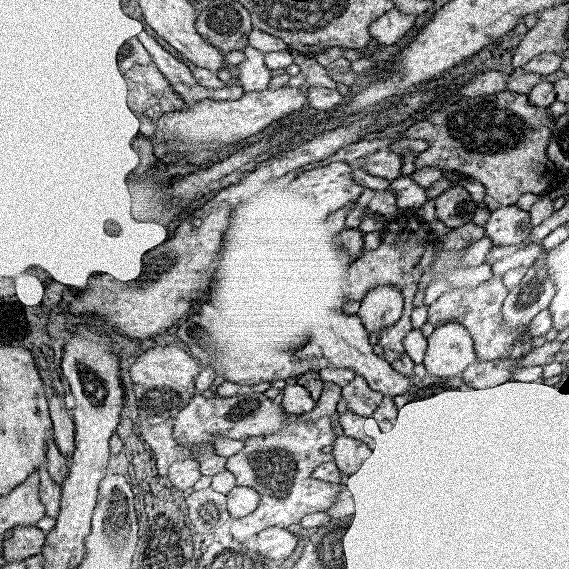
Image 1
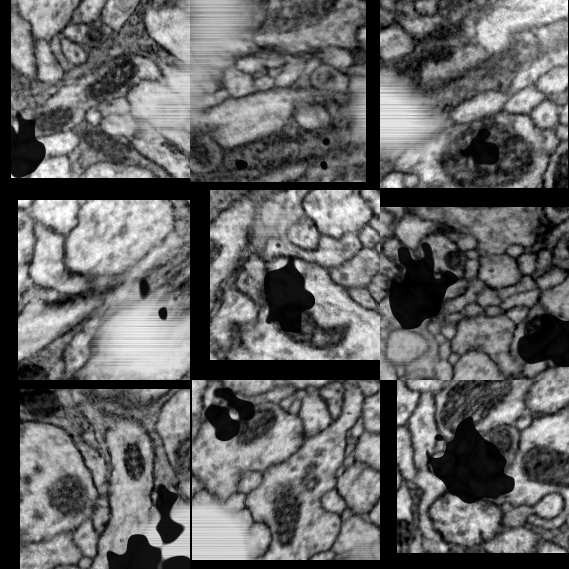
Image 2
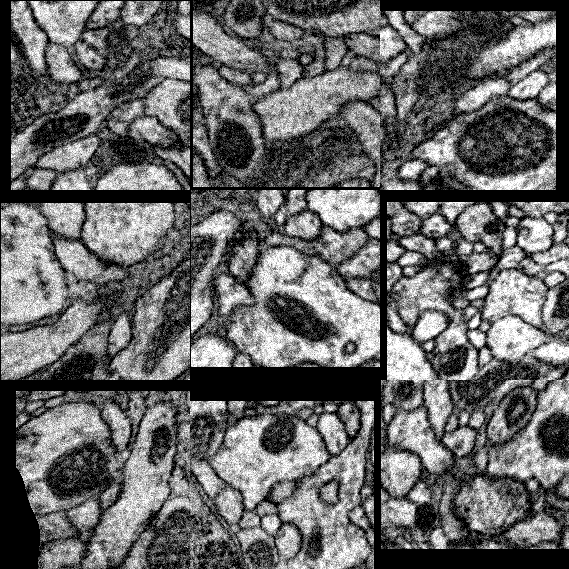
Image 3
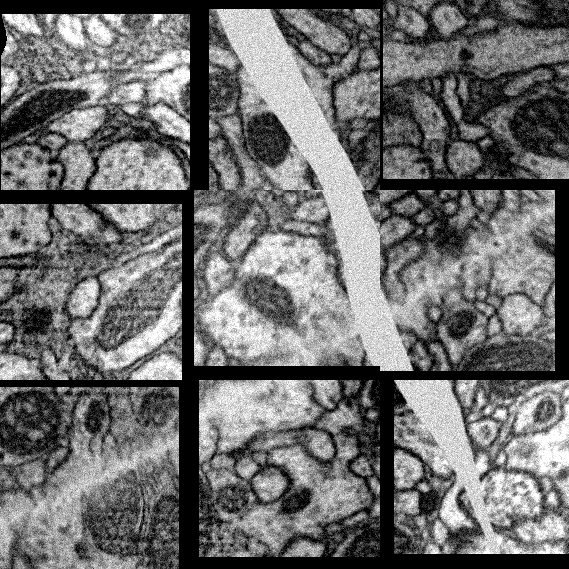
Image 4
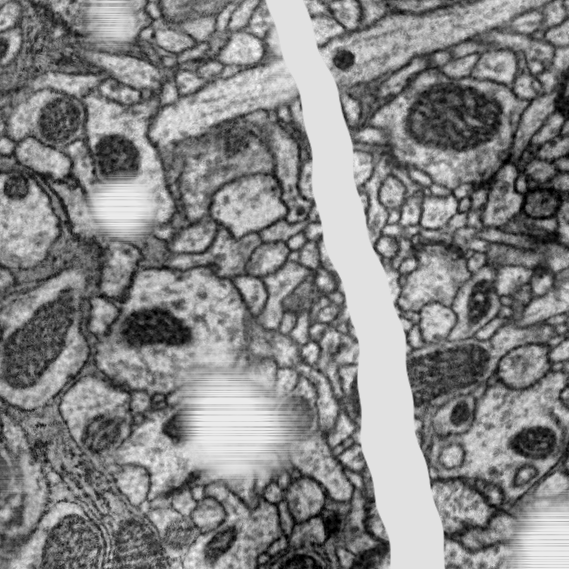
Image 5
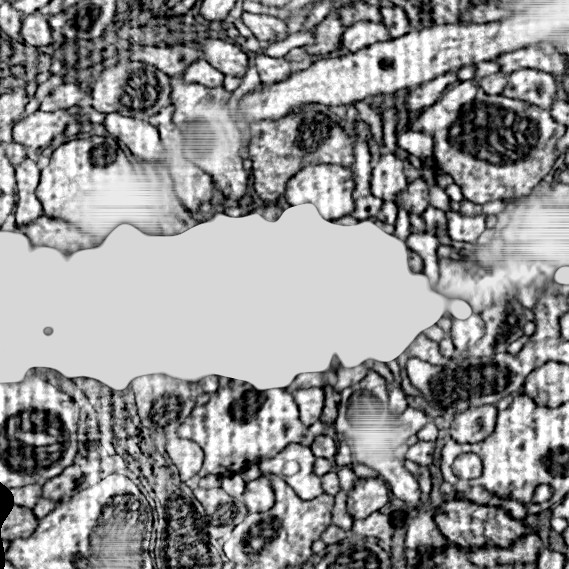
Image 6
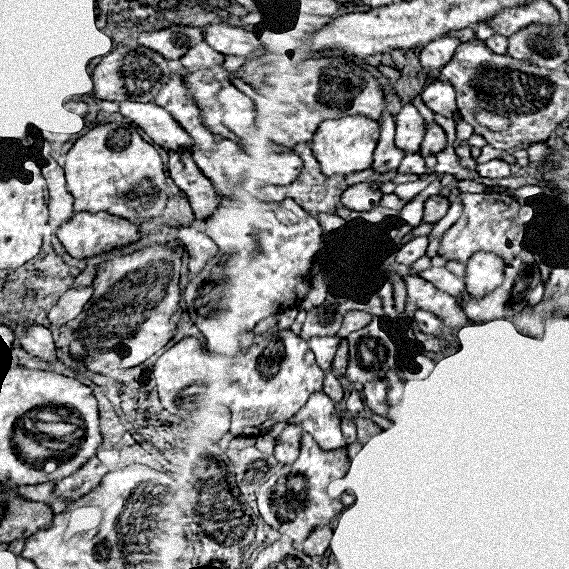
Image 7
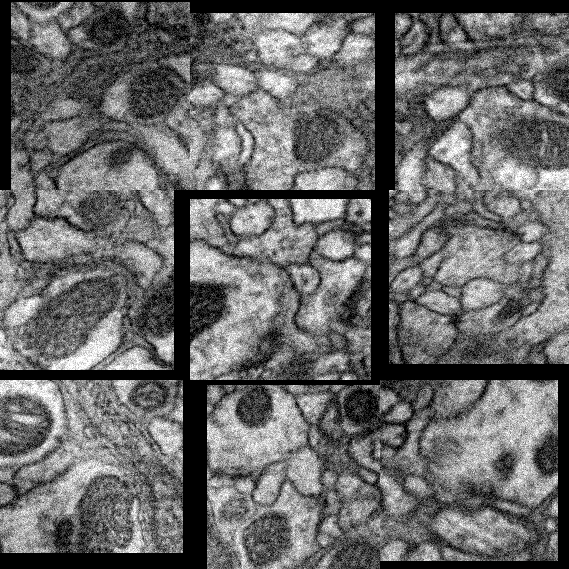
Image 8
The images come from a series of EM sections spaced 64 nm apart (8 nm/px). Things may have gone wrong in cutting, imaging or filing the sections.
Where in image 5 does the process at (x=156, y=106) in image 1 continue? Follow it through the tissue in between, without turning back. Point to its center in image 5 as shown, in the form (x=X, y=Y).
(x=55, y=118)

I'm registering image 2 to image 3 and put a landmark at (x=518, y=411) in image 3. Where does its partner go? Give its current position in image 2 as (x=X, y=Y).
(x=501, y=442)

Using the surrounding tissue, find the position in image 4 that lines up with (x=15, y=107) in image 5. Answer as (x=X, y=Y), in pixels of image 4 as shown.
(x=153, y=76)

